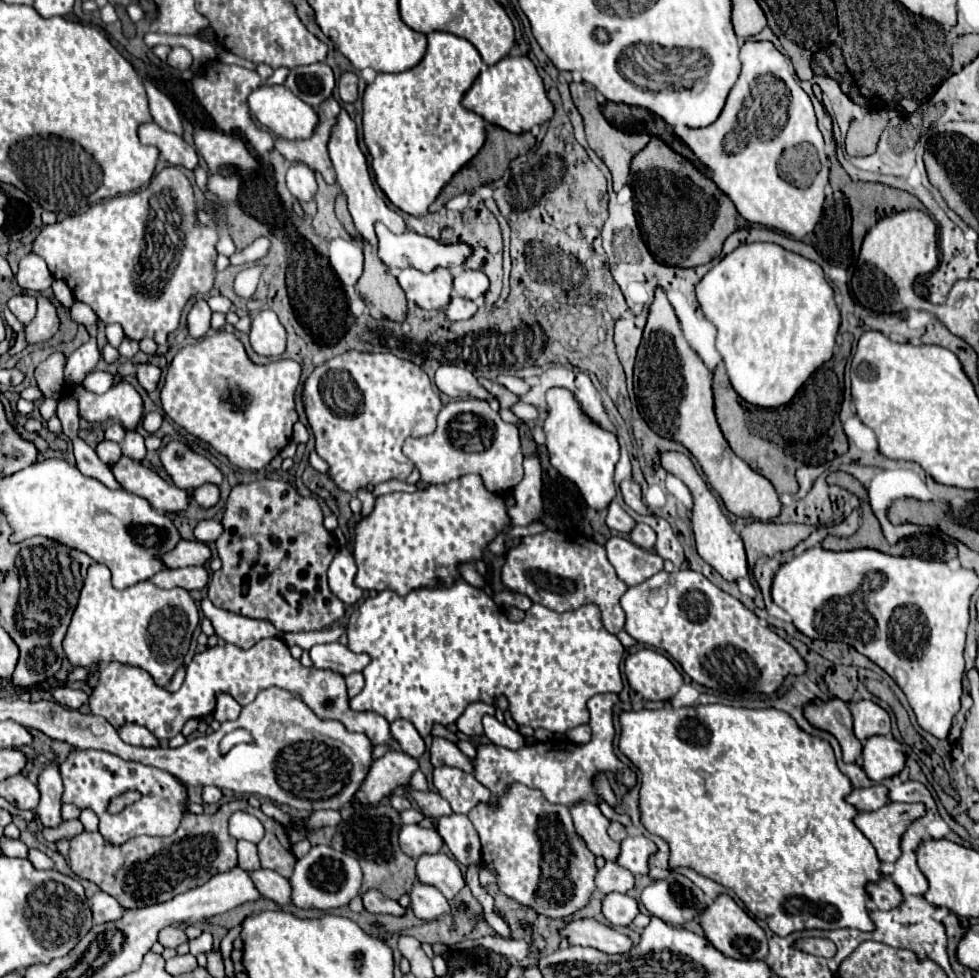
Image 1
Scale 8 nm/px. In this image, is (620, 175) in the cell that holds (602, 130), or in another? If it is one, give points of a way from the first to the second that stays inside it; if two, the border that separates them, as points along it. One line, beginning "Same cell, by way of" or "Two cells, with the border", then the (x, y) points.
Same cell, by way of (615, 153)

